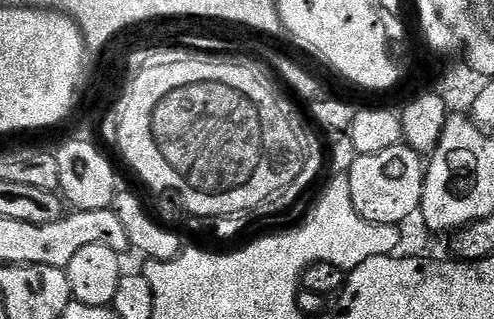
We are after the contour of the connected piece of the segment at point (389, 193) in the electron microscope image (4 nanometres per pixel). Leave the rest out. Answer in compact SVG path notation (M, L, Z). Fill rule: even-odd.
M406 144L385 148L385 152L360 154L351 169L346 171L351 189L353 208L365 220L376 224L399 226L406 218L420 213L423 204L423 175L425 162L420 151Z

